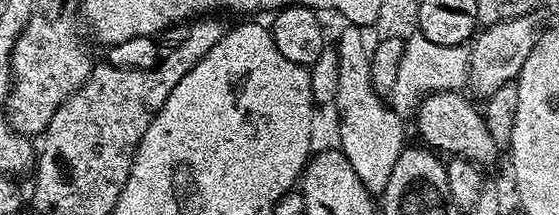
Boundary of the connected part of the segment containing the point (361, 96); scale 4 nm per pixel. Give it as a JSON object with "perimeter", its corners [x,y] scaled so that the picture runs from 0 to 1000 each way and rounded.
{"perimeter":[[[631,112],[614,116],[601,228],[608,279],[608,358],[597,493],[605,512],[605,660],[612,721],[630,763],[644,856],[651,856],[664,912],[682,912],[694,874],[701,781],[716,744],[719,702],[728,693],[726,605],[719,591],[723,549],[710,530],[685,442],[665,409],[665,298],[662,233],[649,126]]]}

